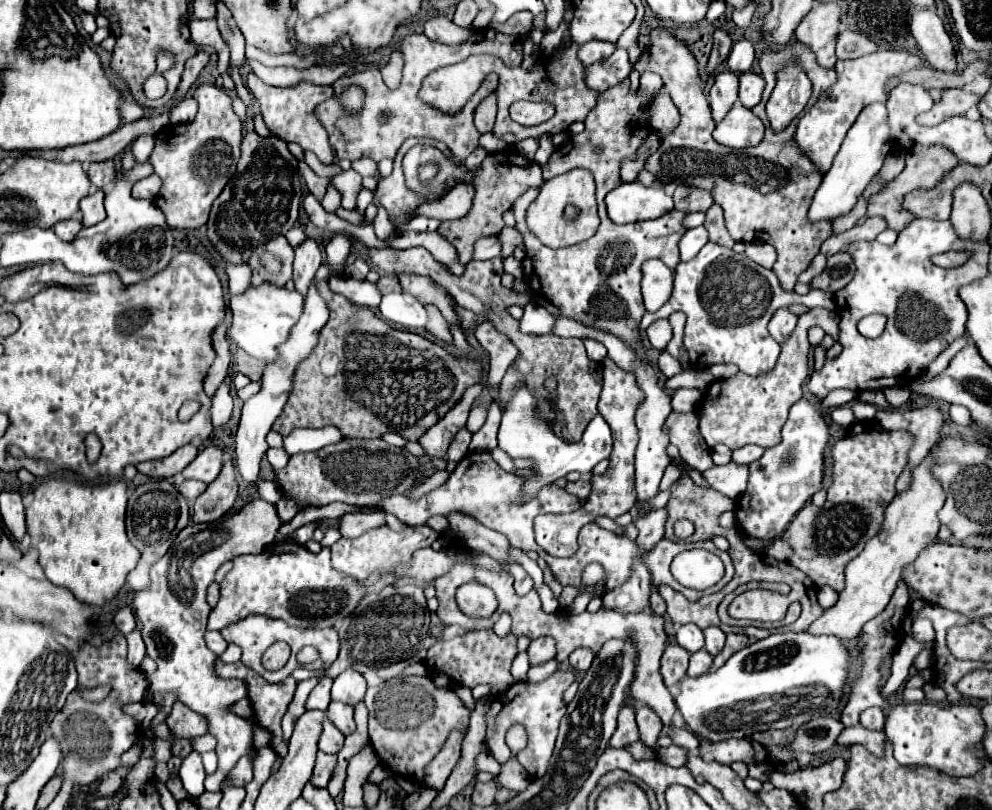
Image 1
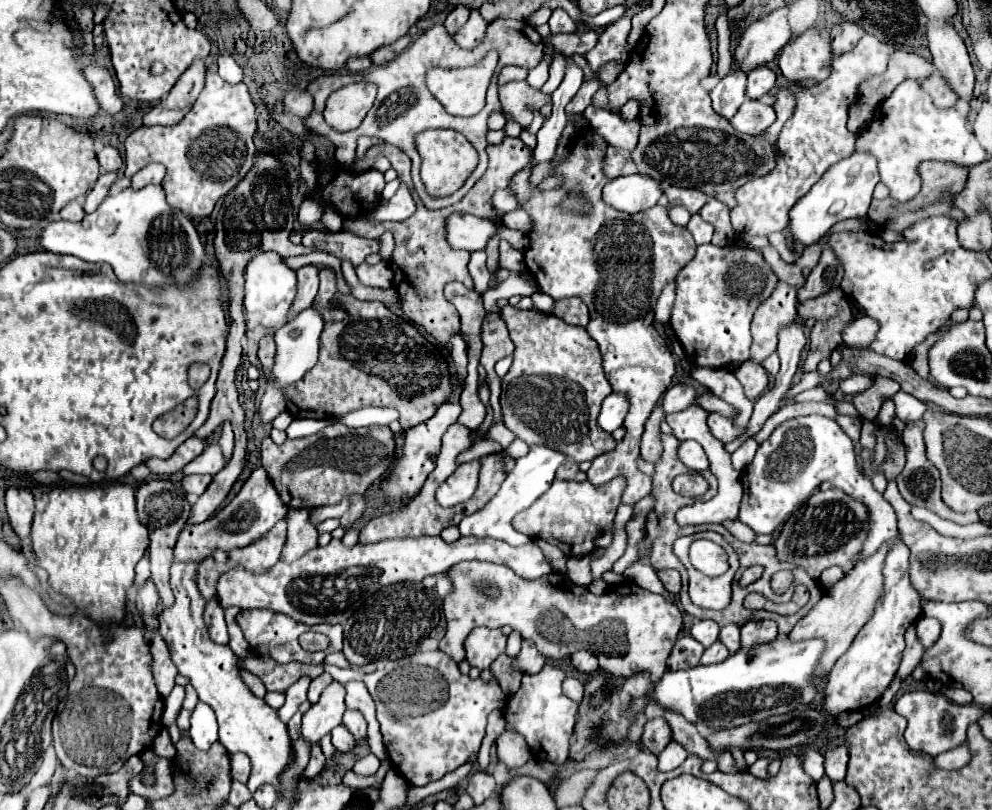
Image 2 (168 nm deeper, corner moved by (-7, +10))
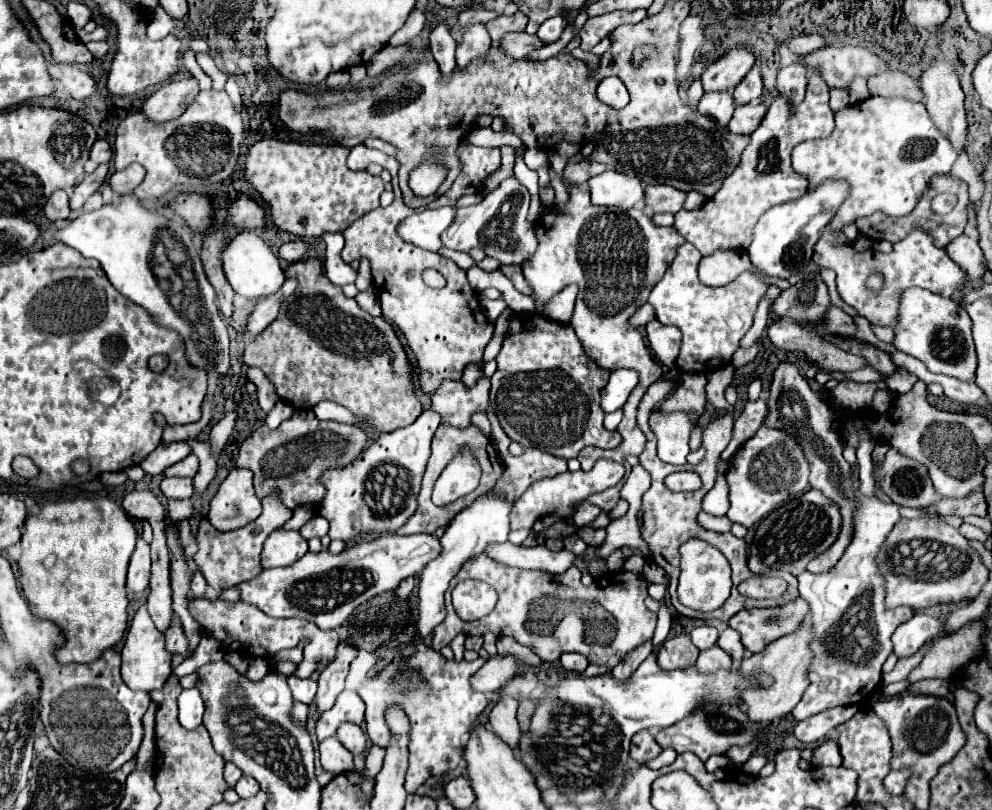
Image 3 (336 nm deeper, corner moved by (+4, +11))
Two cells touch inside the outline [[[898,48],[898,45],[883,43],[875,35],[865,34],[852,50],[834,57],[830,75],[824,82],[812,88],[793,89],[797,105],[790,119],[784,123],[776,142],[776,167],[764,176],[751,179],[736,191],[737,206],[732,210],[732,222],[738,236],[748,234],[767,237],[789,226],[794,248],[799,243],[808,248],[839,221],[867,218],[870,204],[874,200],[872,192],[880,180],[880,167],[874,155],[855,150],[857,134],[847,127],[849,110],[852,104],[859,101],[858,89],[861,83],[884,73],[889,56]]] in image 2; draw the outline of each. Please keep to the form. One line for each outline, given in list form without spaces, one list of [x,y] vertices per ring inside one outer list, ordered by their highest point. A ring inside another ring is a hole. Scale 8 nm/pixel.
[[[865,34],[852,50],[834,57],[830,75],[824,82],[812,88],[793,89],[797,105],[776,142],[776,167],[736,191],[737,206],[732,210],[732,222],[738,236],[767,237],[775,231],[783,231],[789,226],[789,212],[794,204],[812,189],[830,166],[854,152],[857,134],[847,127],[850,106],[859,101],[861,83],[884,73],[889,56],[898,48],[898,45],[883,43],[875,35]]]
[[[854,150],[850,156],[830,166],[816,184],[800,198],[789,212],[789,232],[794,248],[802,243],[804,248],[818,242],[834,224],[851,218],[867,218],[872,202],[872,192],[880,180],[880,167],[874,155]]]

